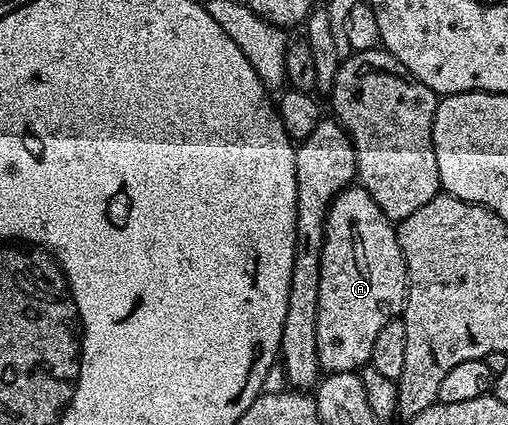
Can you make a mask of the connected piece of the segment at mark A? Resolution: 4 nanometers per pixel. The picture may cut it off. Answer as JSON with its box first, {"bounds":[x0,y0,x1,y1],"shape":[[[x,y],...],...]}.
{"bounds":[317,186,407,373],"shape":[[[348,186],[327,209],[323,252],[319,256],[319,309],[317,310],[317,358],[324,373],[359,372],[370,361],[373,342],[388,322],[402,313],[407,298],[407,267],[397,228],[361,186]]]}

